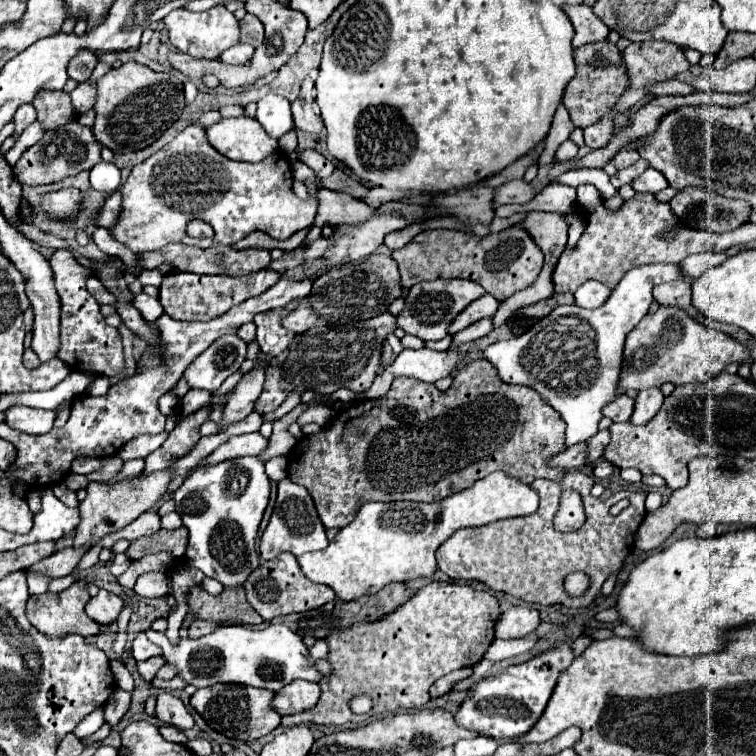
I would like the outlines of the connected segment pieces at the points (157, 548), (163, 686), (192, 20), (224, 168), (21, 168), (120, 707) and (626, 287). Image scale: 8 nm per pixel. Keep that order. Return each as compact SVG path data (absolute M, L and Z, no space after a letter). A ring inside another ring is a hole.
M178 528L178 530L158 530L152 536L144 536L138 538L130 544L130 548L126 550L126 556L130 560L140 560L146 554L156 554L156 552L168 552L176 564L184 562L184 552L186 552L186 544L188 544L188 532L186 528Z
M154 678L152 680L152 686L158 688L158 690L182 690L186 686L186 682L182 678L172 678L172 680L160 680L160 678Z
M214 6L203 12L192 12L184 8L173 10L164 18L164 24L170 32L170 42L180 52L190 54L194 58L206 58L214 60L218 58L226 48L240 42L240 26L238 20L226 6Z
M198 122L182 130L166 148L134 166L120 192L122 212L110 232L138 254L158 250L170 242L198 248L208 248L214 242L236 244L256 230L276 240L286 240L298 230L312 226L318 210L316 198L300 200L294 194L292 168L282 150L256 164L222 158L208 144L206 128ZM192 220L208 222L214 228L214 238L190 238L186 224Z
M72 122L72 124L66 124L58 130L46 132L38 144L34 144L32 148L28 148L22 154L22 158L16 162L12 172L14 172L14 178L18 180L18 184L40 186L40 184L60 182L66 176L76 176L82 170L92 170L100 160L102 160L100 158L100 144L94 138L92 130L78 124L78 122Z
M118 688L104 706L104 722L108 722L110 726L118 726L118 722L130 708L130 702L132 702L132 696Z
M652 264L652 266L638 266L630 270L620 284L612 290L606 304L602 304L596 310L586 310L576 304L572 306L558 306L534 324L526 334L516 336L512 340L502 340L484 350L484 358L490 360L498 368L498 376L510 384L526 384L540 392L550 406L560 412L562 420L566 422L566 446L574 446L578 442L586 442L598 432L598 422L602 418L602 406L608 404L618 396L618 374L622 366L622 348L626 334L648 314L648 308L652 304L652 288L662 282L674 282L682 280L682 272L678 272L678 264Z

